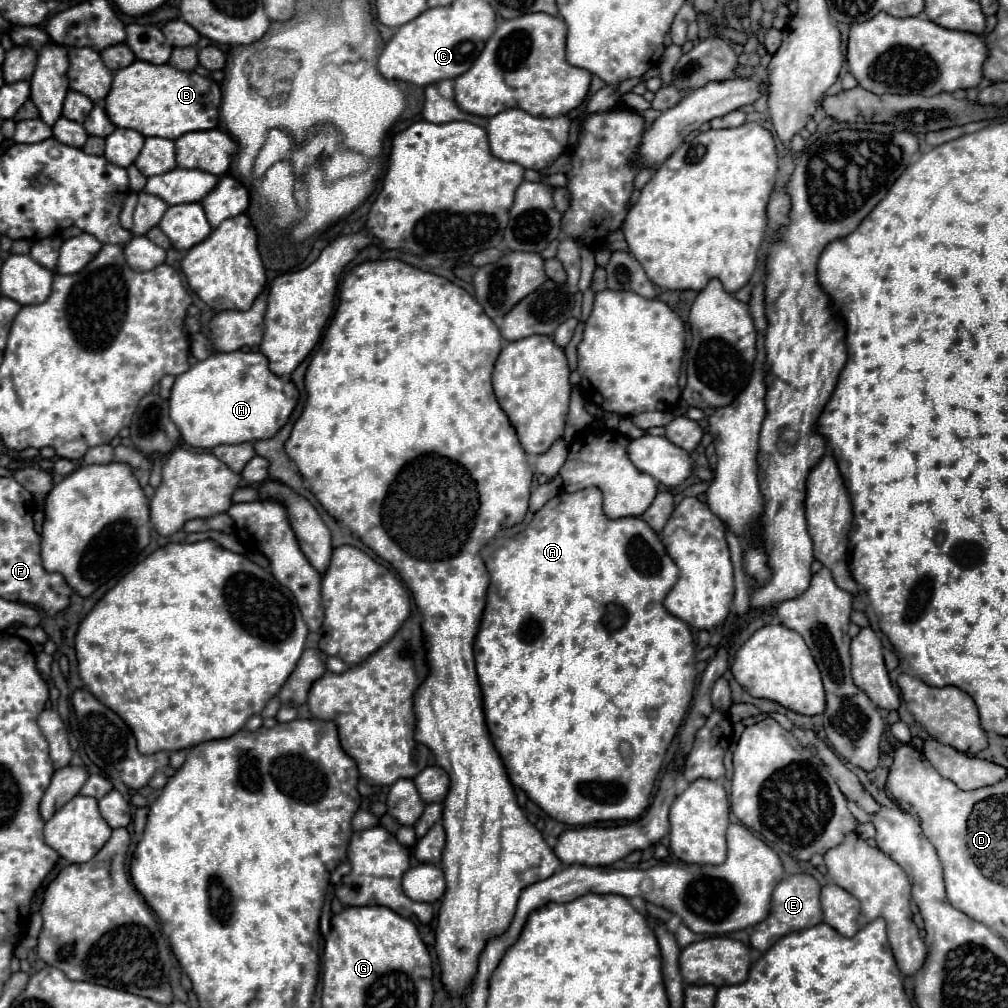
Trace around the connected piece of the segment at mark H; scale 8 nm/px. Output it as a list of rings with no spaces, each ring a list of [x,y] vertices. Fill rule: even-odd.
[[[219,352],[175,378],[169,416],[189,446],[211,450],[219,444],[257,442],[277,434],[289,420],[299,392],[293,382],[269,372],[261,352]]]

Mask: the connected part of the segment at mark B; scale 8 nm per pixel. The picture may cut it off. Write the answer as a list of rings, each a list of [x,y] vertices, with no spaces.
[[[135,60],[131,66],[113,74],[111,92],[105,98],[105,110],[117,128],[131,128],[143,136],[161,136],[177,140],[187,132],[211,130],[219,124],[221,88],[217,82],[195,72],[181,72],[169,64],[149,64]]]

